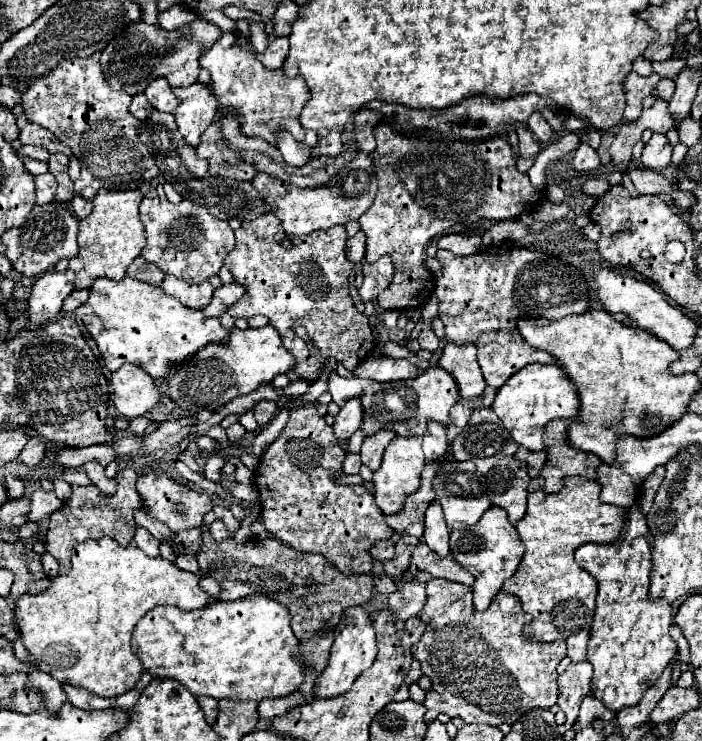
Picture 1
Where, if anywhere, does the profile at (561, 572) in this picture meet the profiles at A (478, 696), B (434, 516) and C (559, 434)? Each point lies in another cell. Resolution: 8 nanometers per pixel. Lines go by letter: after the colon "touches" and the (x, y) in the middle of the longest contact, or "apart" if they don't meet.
A: touches (530, 620)
B: apart
C: touches (564, 482)

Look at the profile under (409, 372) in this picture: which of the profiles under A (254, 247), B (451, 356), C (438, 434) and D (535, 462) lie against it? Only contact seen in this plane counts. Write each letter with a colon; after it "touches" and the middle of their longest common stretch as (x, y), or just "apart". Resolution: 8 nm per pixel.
A: touches (362, 362)
B: apart
C: apart
D: apart

